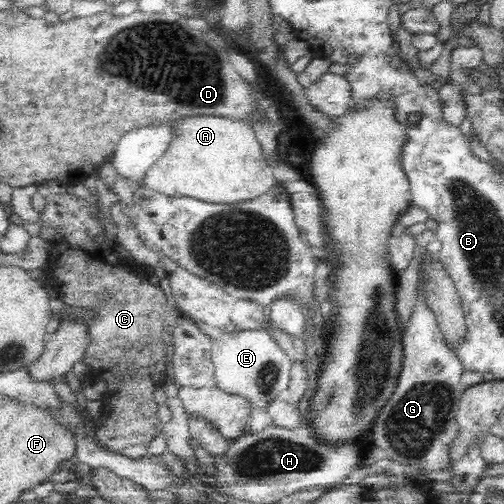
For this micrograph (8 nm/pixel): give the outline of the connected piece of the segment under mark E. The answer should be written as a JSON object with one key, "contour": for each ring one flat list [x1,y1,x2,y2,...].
{"contour":[[230,329,213,335,211,359,215,370,215,386,244,398,253,407,268,407,275,398,283,398,289,388,292,359,266,330,238,331]]}

